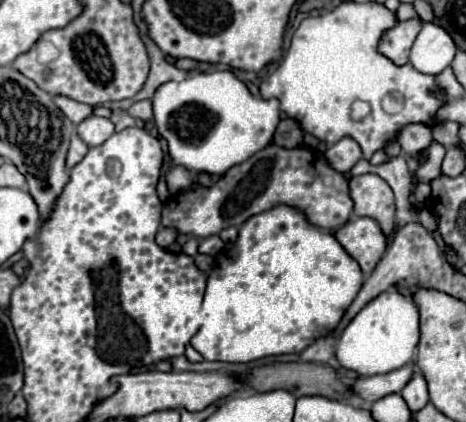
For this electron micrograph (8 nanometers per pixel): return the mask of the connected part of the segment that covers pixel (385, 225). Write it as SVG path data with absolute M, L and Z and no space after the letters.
M370 173L350 177L350 197L356 215L376 219L384 235L390 235L394 229L394 195L382 177Z

